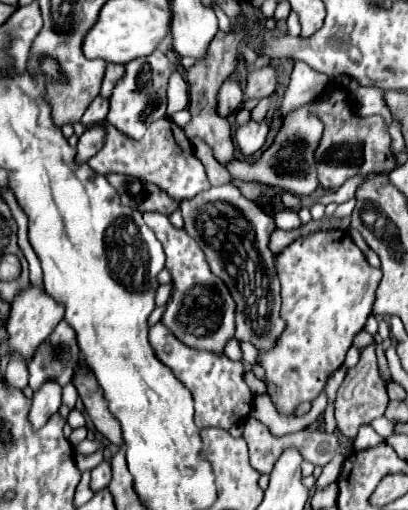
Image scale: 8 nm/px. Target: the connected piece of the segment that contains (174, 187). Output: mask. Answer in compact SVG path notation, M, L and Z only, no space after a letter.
M163 117L147 127L145 137L141 139L127 139L121 131L111 127L107 123L109 137L105 141L105 147L93 155L87 165L97 171L99 175L109 175L109 173L119 173L119 175L129 175L135 179L145 179L149 183L155 183L175 199L191 199L199 195L201 191L207 191L211 185L207 181L207 173L203 163L195 157L193 145L187 139L185 131L173 123L169 117Z

